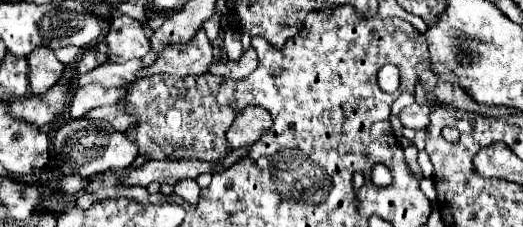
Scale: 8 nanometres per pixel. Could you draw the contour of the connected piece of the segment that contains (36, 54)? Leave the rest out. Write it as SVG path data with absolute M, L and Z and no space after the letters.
M40 47L40 49L34 49L30 55L28 55L28 67L30 67L30 73L28 73L28 79L30 79L30 87L32 87L32 93L36 97L44 97L46 91L60 79L62 71L64 71L64 65L56 59L54 51L48 49L48 47Z

